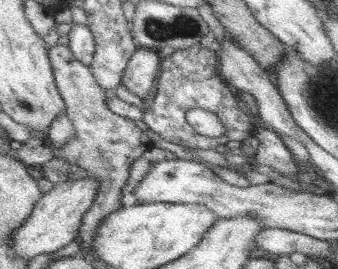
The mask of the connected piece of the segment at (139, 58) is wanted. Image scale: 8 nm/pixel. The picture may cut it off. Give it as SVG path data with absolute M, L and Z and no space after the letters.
M136 49L125 67L123 87L141 100L147 100L148 92L155 85L155 77L161 69L161 57L155 50Z

